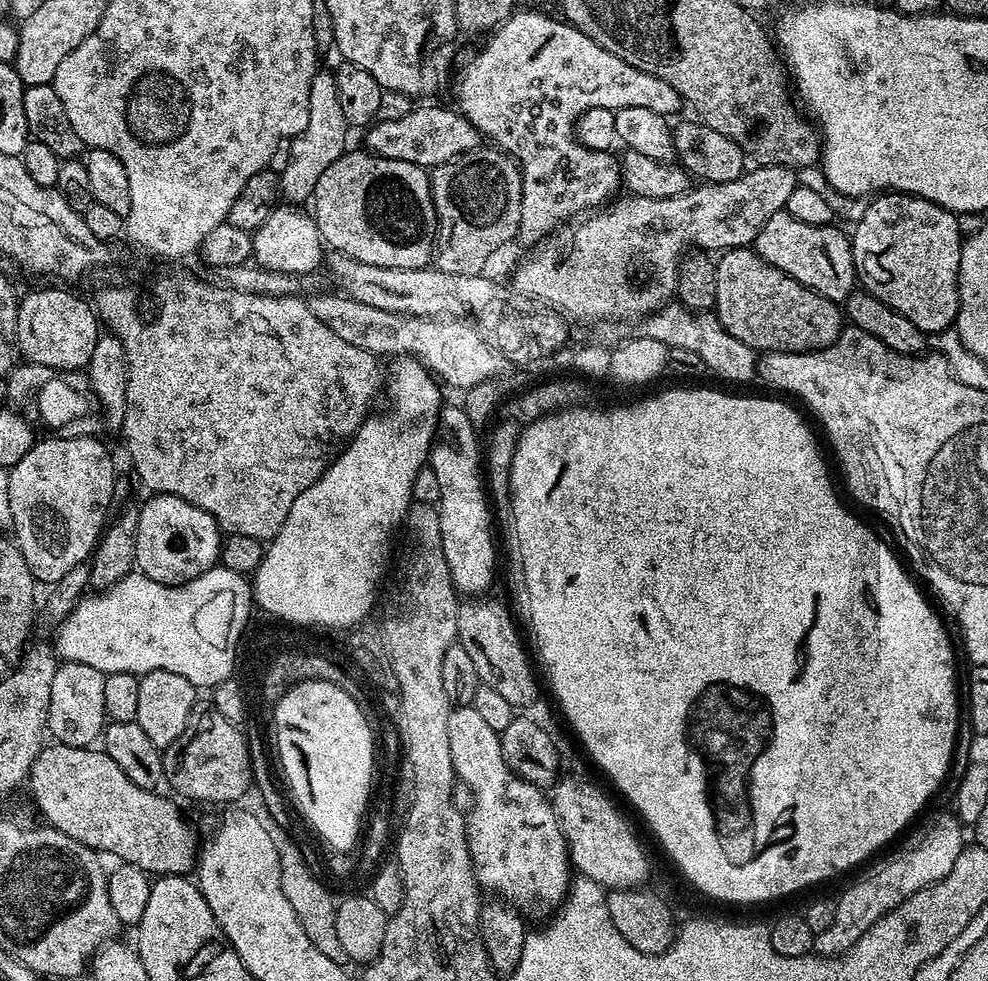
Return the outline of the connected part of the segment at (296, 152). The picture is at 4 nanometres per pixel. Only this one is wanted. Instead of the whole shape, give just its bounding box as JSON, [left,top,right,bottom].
[279,70,350,205]

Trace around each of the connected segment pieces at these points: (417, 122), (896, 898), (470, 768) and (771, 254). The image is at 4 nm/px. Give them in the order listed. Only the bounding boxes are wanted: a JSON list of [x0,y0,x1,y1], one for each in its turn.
[[363,107,482,170],[814,811,966,955],[448,707,574,917],[754,210,857,302]]

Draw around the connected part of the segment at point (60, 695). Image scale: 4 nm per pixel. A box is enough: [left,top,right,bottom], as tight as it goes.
[47,662,106,748]

